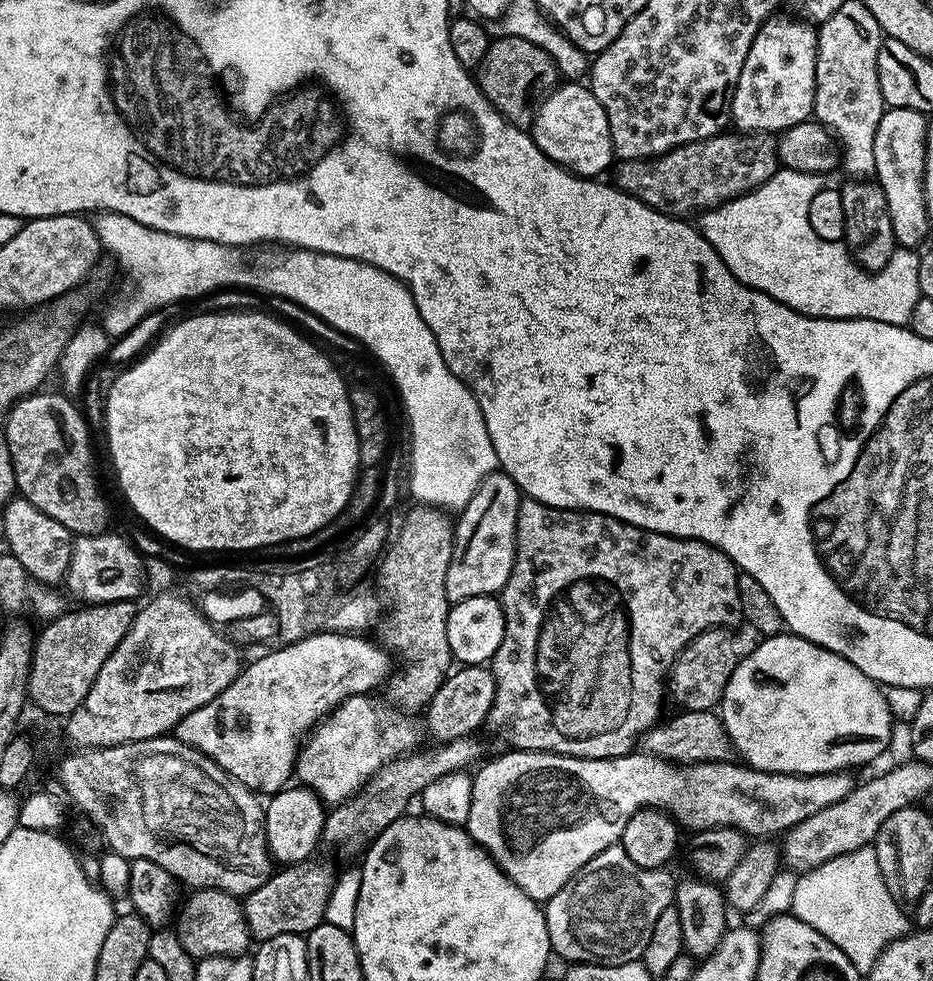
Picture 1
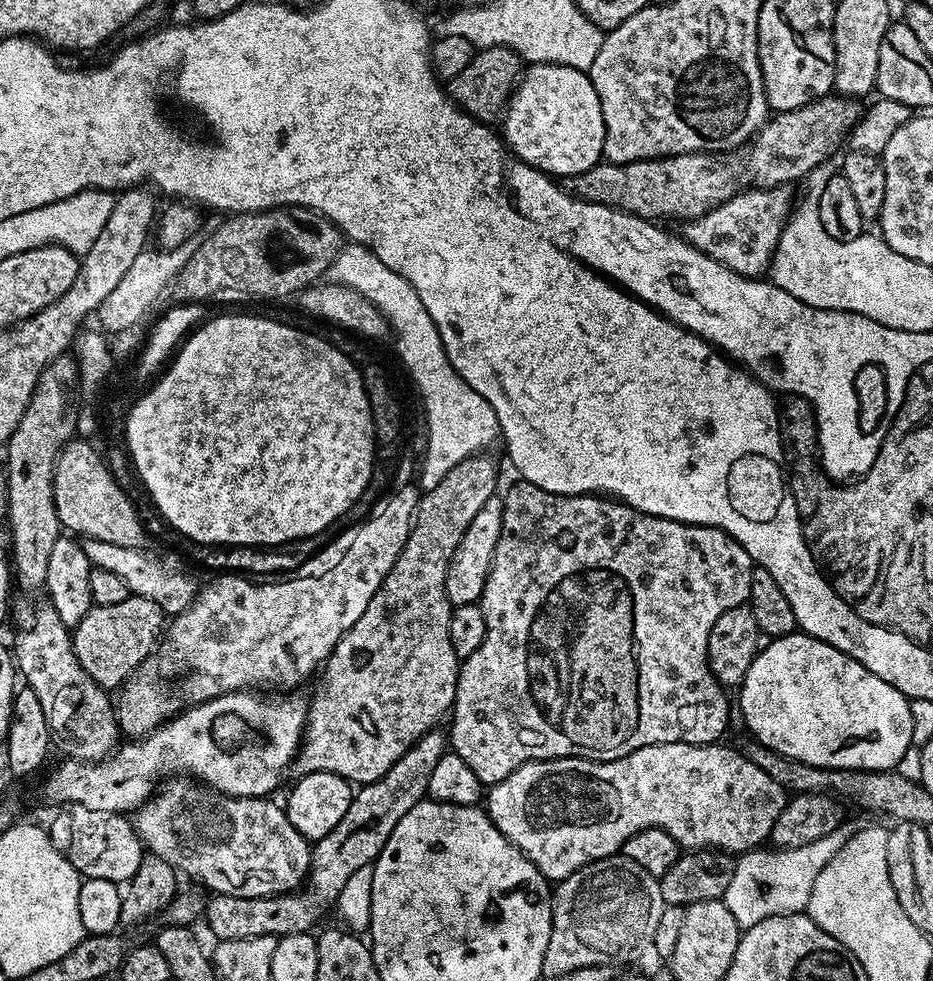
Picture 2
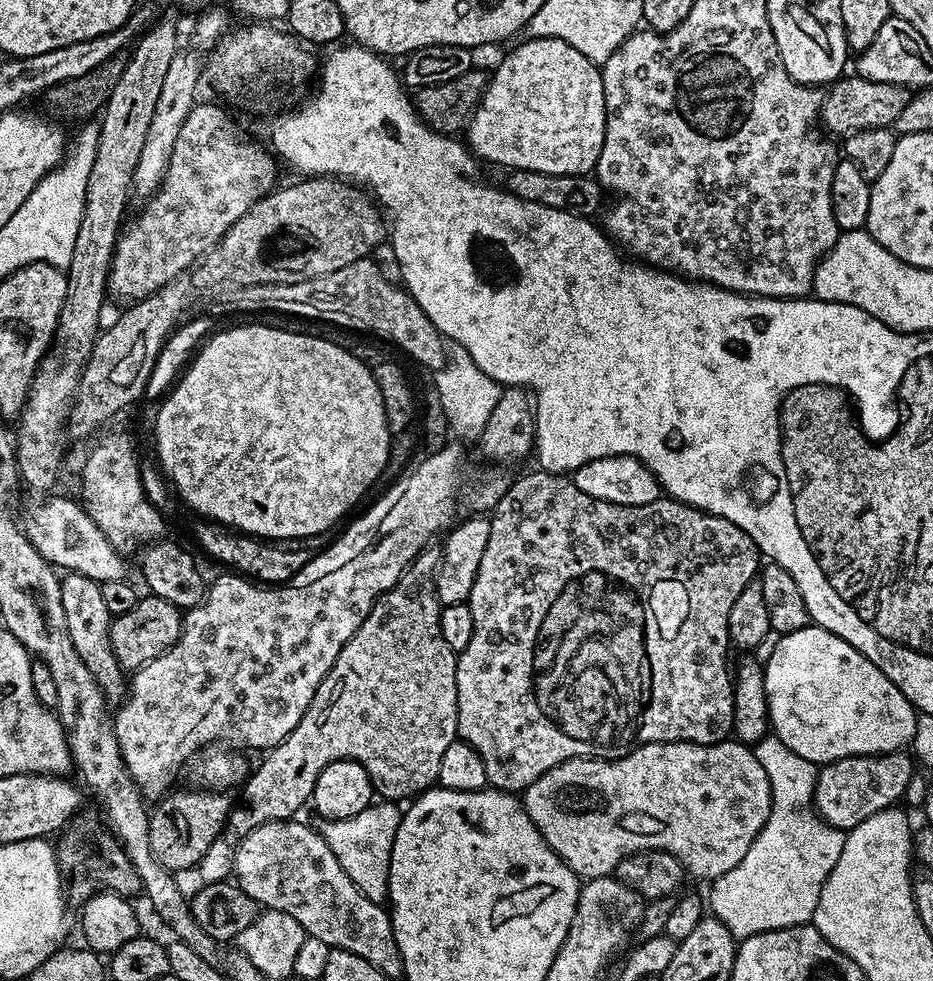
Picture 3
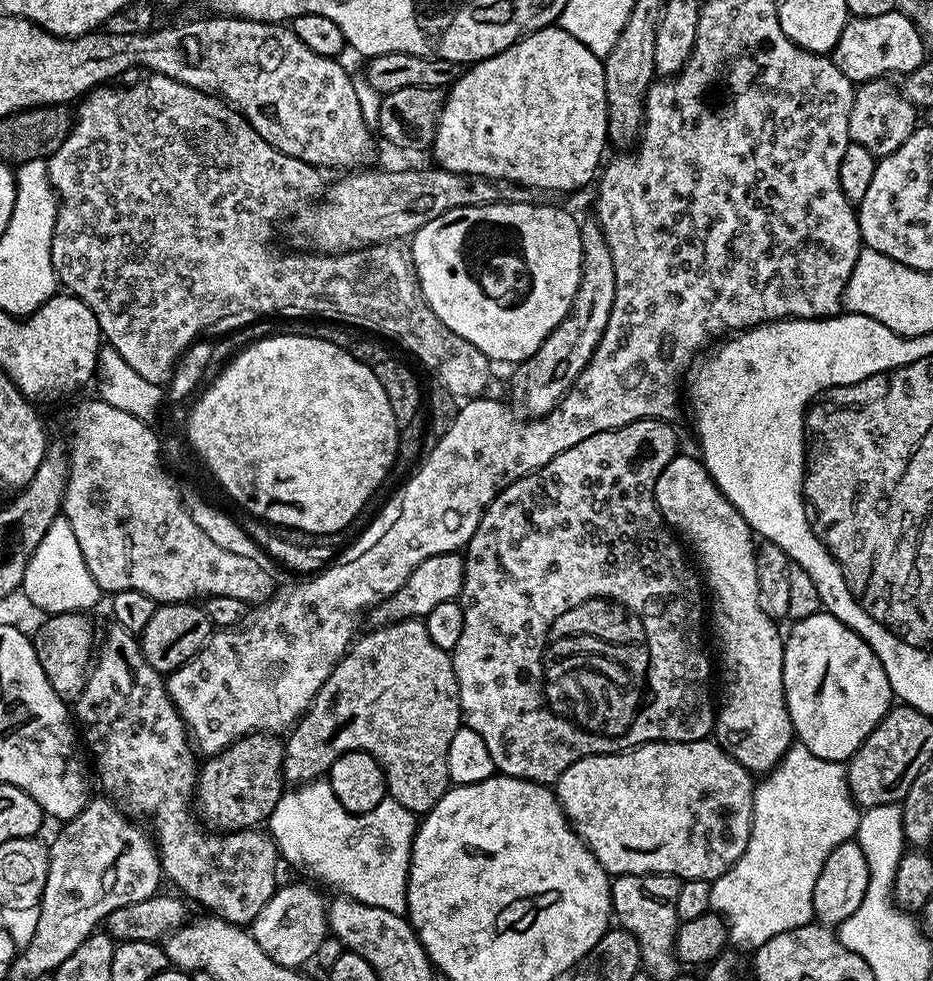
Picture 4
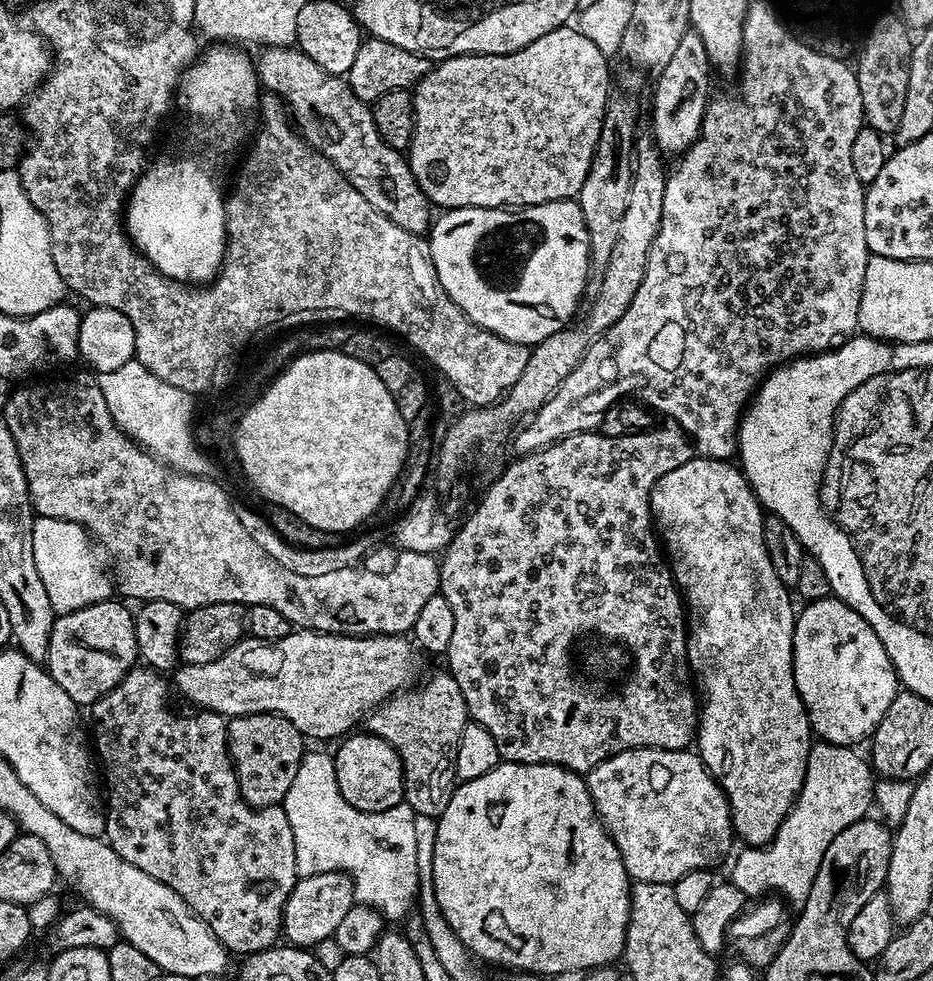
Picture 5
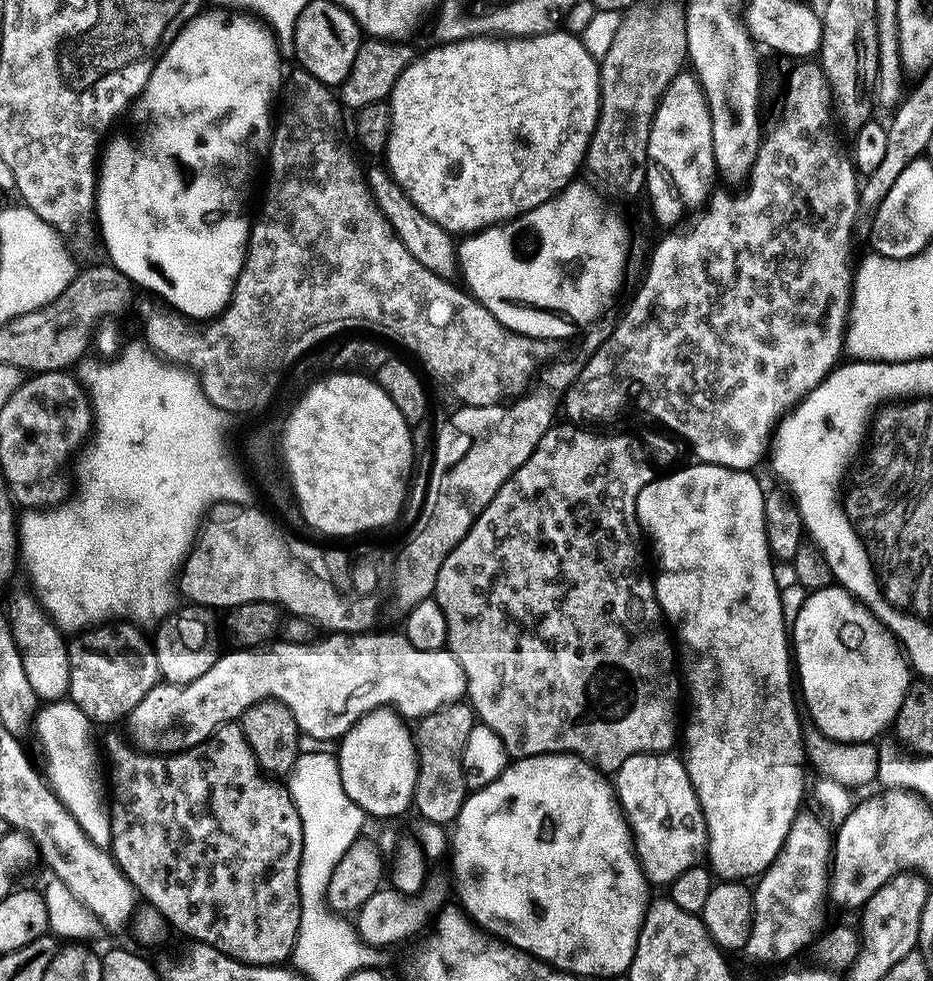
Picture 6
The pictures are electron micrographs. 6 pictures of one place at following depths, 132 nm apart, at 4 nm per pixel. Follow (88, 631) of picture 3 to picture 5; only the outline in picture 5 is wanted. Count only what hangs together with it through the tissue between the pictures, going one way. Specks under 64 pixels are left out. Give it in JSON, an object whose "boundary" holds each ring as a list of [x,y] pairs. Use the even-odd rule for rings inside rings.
{"boundary":[[[137,666],[129,670],[126,674],[126,678],[122,678],[122,682],[118,682],[118,686],[114,686],[114,690],[110,690],[102,698],[98,698],[90,706],[90,712],[92,712],[92,724],[96,727],[96,740],[94,736],[94,752],[98,757],[99,763],[102,765],[102,776],[106,781],[106,840],[107,843],[112,845],[113,850],[123,858],[126,862],[130,862],[134,866],[138,866],[138,870],[142,870],[146,874],[150,874],[150,878],[154,878],[158,882],[162,882],[166,886],[170,886],[170,890],[174,890],[174,894],[178,894],[184,901],[187,902],[189,908],[198,918],[202,918],[202,922],[206,922],[206,926],[210,926],[212,933],[216,935],[218,940],[224,944],[224,947],[228,949],[229,953],[236,954],[251,954],[254,952],[261,952],[267,948],[273,947],[281,939],[282,925],[284,923],[284,907],[286,902],[290,898],[290,894],[296,888],[297,875],[296,875],[296,851],[294,850],[294,830],[290,830],[290,818],[286,818],[284,808],[277,806],[275,808],[251,808],[242,798],[240,793],[240,787],[238,786],[238,778],[236,777],[236,768],[232,764],[232,755],[228,752],[228,720],[225,717],[220,716],[217,712],[209,712],[207,710],[192,710],[189,716],[179,716],[174,709],[168,708],[168,688],[170,692],[170,684],[168,684],[161,673],[147,667]]]}

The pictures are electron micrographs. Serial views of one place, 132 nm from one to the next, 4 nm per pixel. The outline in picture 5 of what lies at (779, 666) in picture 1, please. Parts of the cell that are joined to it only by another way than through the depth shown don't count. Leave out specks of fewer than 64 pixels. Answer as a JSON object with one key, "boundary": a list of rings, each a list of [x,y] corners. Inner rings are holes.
{"boundary":[[[829,598],[827,600],[813,600],[805,603],[799,609],[796,618],[796,629],[794,630],[794,638],[792,639],[792,669],[794,670],[794,678],[796,679],[796,689],[804,703],[804,709],[808,712],[808,721],[812,724],[813,733],[821,741],[829,744],[839,744],[841,746],[859,745],[859,740],[867,741],[875,732],[878,722],[882,722],[882,714],[886,714],[886,710],[890,710],[890,702],[894,702],[898,691],[898,677],[894,666],[890,662],[890,658],[886,654],[886,650],[882,646],[882,642],[878,638],[878,634],[874,634],[874,630],[863,618],[861,618],[855,610],[850,606],[846,606],[839,598]]]}

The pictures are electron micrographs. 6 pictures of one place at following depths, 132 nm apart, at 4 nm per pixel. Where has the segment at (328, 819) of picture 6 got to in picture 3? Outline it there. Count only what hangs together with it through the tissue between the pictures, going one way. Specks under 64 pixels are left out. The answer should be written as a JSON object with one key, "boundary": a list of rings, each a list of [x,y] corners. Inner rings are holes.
{"boundary":[[[373,802],[356,818],[326,820],[318,828],[326,846],[334,850],[334,858],[338,858],[338,866],[342,866],[342,870],[354,873],[352,877],[354,886],[358,886],[358,890],[362,890],[366,898],[377,902],[388,899],[390,852],[394,850],[394,834],[398,834],[401,815],[401,809],[395,803]]]}

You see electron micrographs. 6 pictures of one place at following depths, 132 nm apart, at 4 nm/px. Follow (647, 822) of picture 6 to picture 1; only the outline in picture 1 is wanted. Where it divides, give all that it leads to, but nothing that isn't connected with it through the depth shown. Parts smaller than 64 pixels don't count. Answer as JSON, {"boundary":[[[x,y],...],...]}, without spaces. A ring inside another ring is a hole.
{"boundary":[[[519,750],[505,751],[505,756],[492,760],[489,764],[481,763],[472,776],[472,797],[470,798],[470,818],[466,831],[472,836],[473,842],[488,853],[490,859],[500,867],[526,893],[531,900],[547,902],[570,882],[570,878],[590,858],[602,854],[602,850],[619,845],[622,830],[626,830],[626,822],[638,810],[643,808],[658,808],[661,812],[668,813],[681,829],[699,830],[702,828],[732,827],[737,828],[748,838],[772,838],[783,834],[788,829],[798,826],[798,822],[806,822],[810,814],[818,814],[818,810],[826,810],[826,806],[834,806],[834,802],[842,802],[846,794],[850,794],[854,787],[853,773],[824,772],[820,776],[793,776],[791,772],[760,772],[757,768],[750,768],[740,762],[725,762],[723,764],[683,764],[670,760],[659,760],[657,756],[649,756],[647,752],[633,750],[627,756],[611,756],[605,760],[587,760],[573,756],[559,756],[557,752],[522,752]]]}

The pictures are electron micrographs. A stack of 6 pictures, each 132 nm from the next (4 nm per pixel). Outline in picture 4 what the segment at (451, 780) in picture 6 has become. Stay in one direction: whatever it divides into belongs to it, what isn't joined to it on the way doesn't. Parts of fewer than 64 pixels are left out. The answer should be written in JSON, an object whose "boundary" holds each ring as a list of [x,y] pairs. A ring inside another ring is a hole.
{"boundary":[[[423,619],[397,620],[395,624],[376,626],[371,630],[373,632],[366,633],[364,637],[361,635],[344,653],[343,658],[336,663],[336,667],[332,669],[331,674],[326,678],[326,682],[318,690],[316,697],[312,699],[308,711],[296,721],[294,727],[287,733],[284,740],[284,778],[292,786],[306,784],[310,780],[319,780],[332,767],[335,760],[342,758],[342,754],[347,752],[368,752],[382,766],[384,781],[388,787],[387,795],[391,799],[397,800],[402,806],[406,806],[406,810],[423,814],[430,811],[449,790],[450,781],[446,770],[446,754],[450,754],[450,742],[457,730],[462,726],[460,691],[454,674],[452,658],[449,652],[442,650],[442,646],[434,646],[434,641],[430,638]]]}

